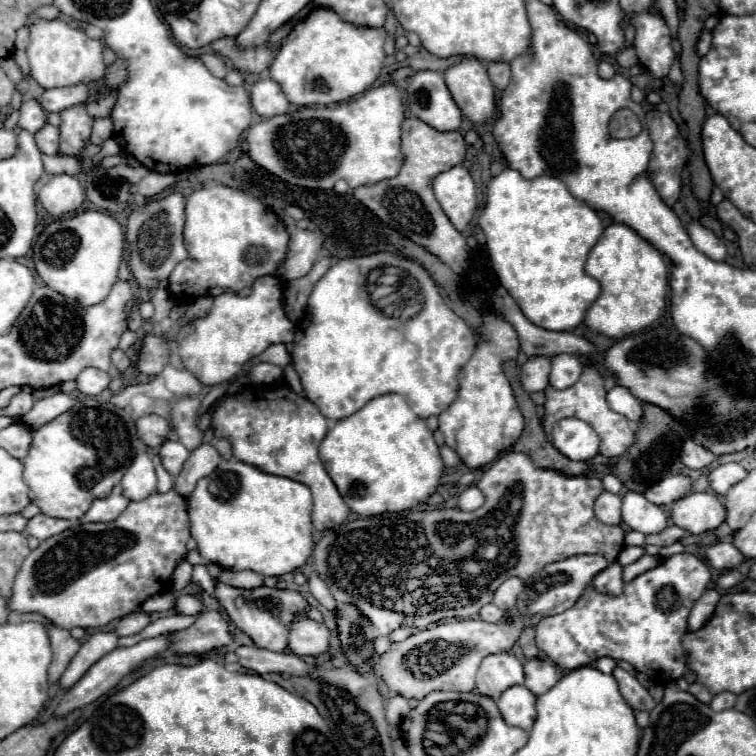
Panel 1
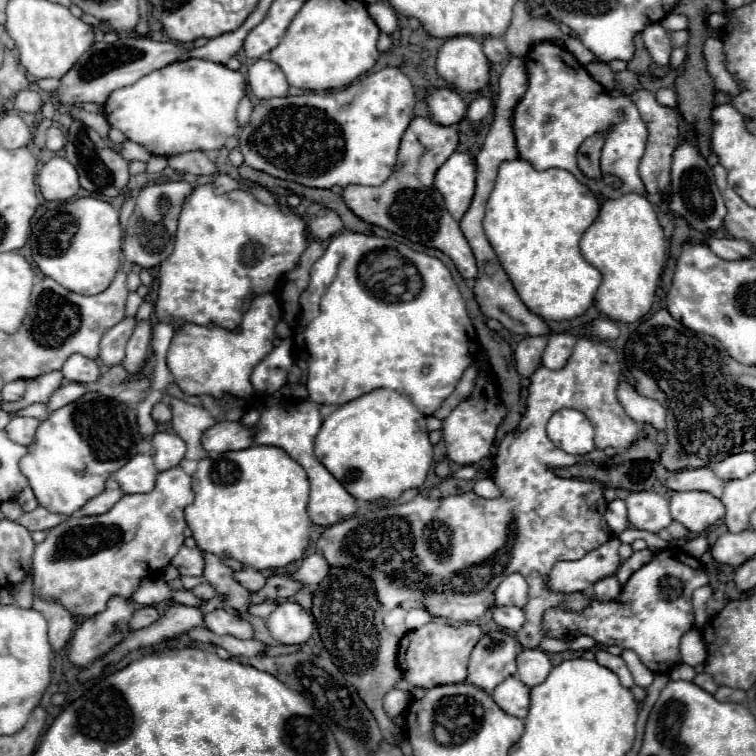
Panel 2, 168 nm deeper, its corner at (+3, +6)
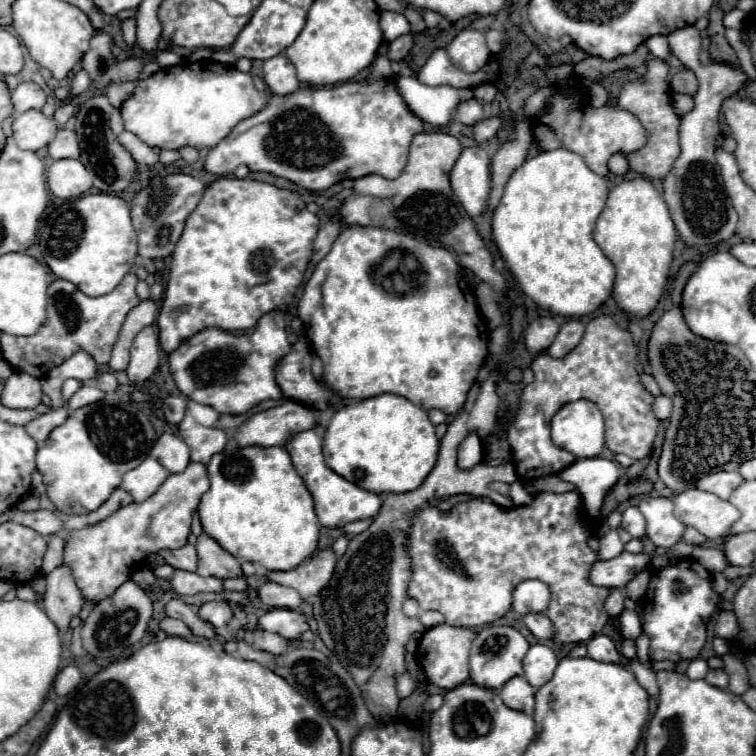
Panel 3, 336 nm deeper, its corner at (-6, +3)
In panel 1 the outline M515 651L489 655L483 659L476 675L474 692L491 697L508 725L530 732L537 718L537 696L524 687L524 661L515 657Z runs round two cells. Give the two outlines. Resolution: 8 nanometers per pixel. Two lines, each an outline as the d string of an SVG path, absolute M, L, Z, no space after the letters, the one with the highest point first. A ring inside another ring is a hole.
M512 651L485 657L477 671L474 692L496 702L509 687L524 685L524 661L515 654Z
M515 685L503 692L496 705L508 725L530 732L537 718L536 702L534 693L524 685Z

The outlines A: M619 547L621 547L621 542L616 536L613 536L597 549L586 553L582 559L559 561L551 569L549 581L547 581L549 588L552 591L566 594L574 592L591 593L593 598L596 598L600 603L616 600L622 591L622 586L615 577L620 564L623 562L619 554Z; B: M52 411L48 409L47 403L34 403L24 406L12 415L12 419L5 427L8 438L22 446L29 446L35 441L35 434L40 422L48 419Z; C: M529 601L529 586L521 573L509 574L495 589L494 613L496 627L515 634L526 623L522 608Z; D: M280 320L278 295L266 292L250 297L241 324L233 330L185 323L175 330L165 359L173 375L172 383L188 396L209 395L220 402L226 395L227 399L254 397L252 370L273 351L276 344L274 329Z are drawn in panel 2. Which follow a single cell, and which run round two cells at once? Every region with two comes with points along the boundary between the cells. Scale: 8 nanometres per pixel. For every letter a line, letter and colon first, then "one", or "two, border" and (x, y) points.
A: two, border (614, 576), (607, 575), (600, 578), (592, 586), (591, 593)
B: two, border (16, 413), (34, 416), (40, 421)
C: two, border (494, 605), (515, 605), (521, 608)
D: one

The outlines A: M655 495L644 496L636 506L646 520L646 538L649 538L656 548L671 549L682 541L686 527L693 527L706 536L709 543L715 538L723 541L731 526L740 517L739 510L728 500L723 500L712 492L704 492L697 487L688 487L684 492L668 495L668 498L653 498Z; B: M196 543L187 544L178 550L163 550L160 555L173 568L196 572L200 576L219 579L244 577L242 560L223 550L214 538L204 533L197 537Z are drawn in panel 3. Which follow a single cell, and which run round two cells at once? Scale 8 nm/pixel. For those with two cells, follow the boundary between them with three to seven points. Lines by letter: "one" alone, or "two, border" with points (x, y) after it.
A: two, border (672, 496), (674, 515), (686, 526)
B: two, border (195, 545), (197, 555), (196, 571)

